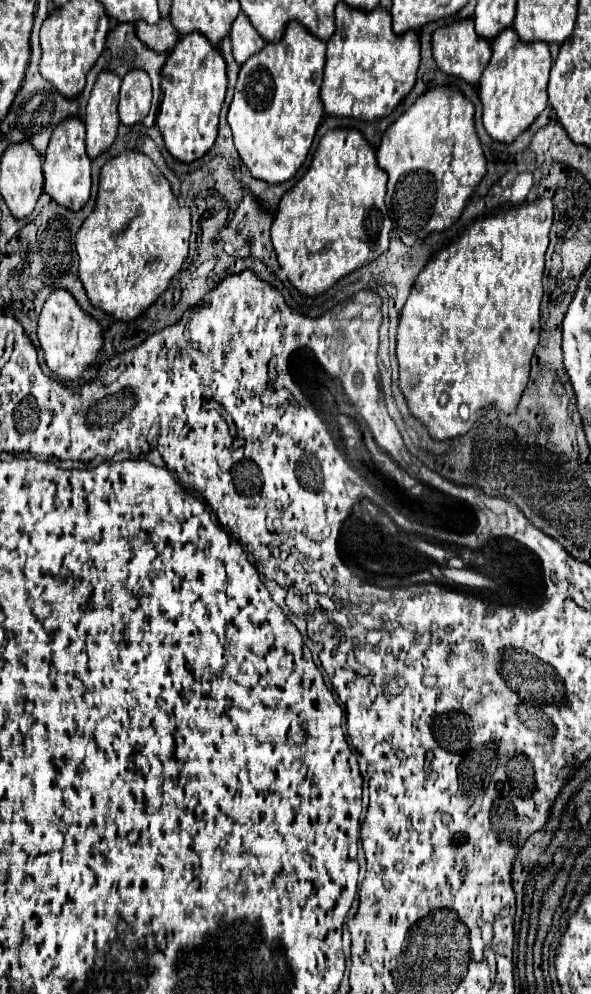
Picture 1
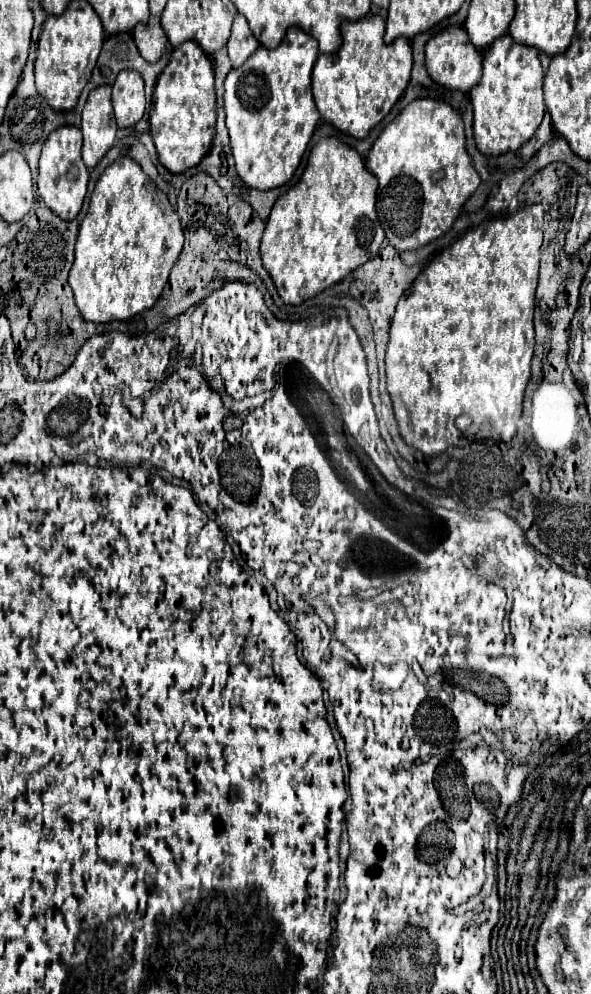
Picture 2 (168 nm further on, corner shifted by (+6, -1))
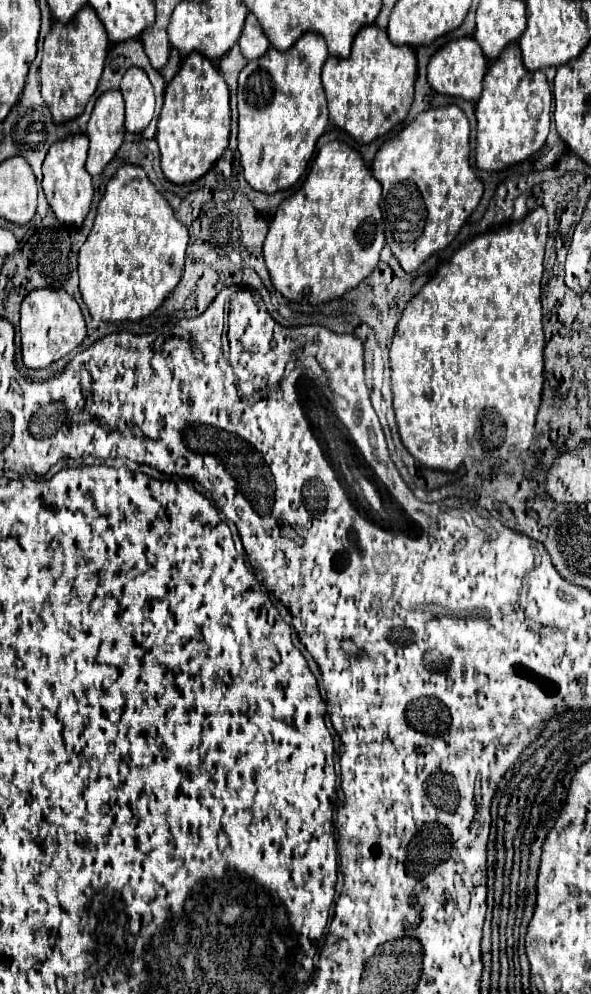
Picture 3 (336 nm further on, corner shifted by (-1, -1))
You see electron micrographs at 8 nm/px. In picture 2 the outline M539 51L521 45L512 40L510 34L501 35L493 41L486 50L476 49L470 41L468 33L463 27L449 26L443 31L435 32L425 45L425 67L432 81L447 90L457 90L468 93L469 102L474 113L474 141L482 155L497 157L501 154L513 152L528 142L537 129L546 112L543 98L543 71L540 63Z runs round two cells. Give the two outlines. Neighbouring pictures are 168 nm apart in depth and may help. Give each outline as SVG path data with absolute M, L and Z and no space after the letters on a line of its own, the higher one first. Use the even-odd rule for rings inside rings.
M449 26L443 31L435 32L425 45L425 67L432 81L447 90L469 93L479 83L483 68L482 51L476 49L463 27Z
M510 34L497 37L482 54L482 77L468 93L474 113L473 135L479 153L497 157L517 150L540 128L546 112L543 98L545 71L539 51L517 43Z

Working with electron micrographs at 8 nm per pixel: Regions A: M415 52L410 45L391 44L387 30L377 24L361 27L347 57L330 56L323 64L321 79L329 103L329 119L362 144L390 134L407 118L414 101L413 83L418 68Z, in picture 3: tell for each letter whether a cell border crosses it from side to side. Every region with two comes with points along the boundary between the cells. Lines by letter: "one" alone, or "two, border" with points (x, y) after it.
A: one

